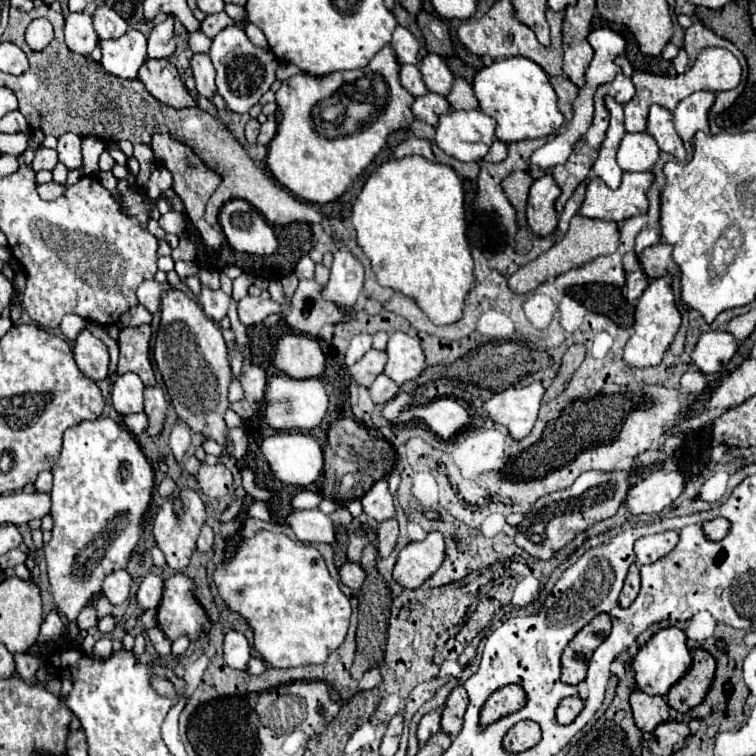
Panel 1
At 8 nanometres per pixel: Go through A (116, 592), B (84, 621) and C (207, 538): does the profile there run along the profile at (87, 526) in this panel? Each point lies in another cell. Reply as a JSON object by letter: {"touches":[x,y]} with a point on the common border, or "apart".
{"A":{"touches":[107,575]},"B":{"touches":[82,609]},"C":"apart"}

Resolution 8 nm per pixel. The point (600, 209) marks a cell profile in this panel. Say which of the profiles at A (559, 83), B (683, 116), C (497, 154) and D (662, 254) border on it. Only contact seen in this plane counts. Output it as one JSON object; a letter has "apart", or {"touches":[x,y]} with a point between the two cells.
{"A":"apart","B":"apart","C":"apart","D":"apart"}

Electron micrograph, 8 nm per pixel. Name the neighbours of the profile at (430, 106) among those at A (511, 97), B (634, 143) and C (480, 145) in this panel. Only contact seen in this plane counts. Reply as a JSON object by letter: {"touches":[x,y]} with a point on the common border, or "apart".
{"A":"apart","B":"apart","C":{"touches":[441,115]}}

